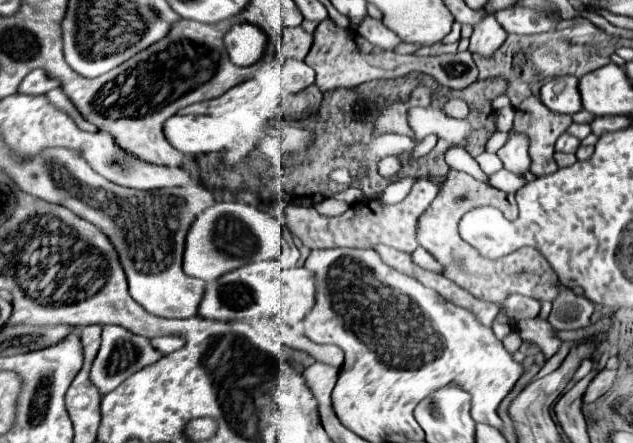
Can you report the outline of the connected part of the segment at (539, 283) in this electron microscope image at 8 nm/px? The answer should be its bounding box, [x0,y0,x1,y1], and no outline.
[418,170,558,306]

